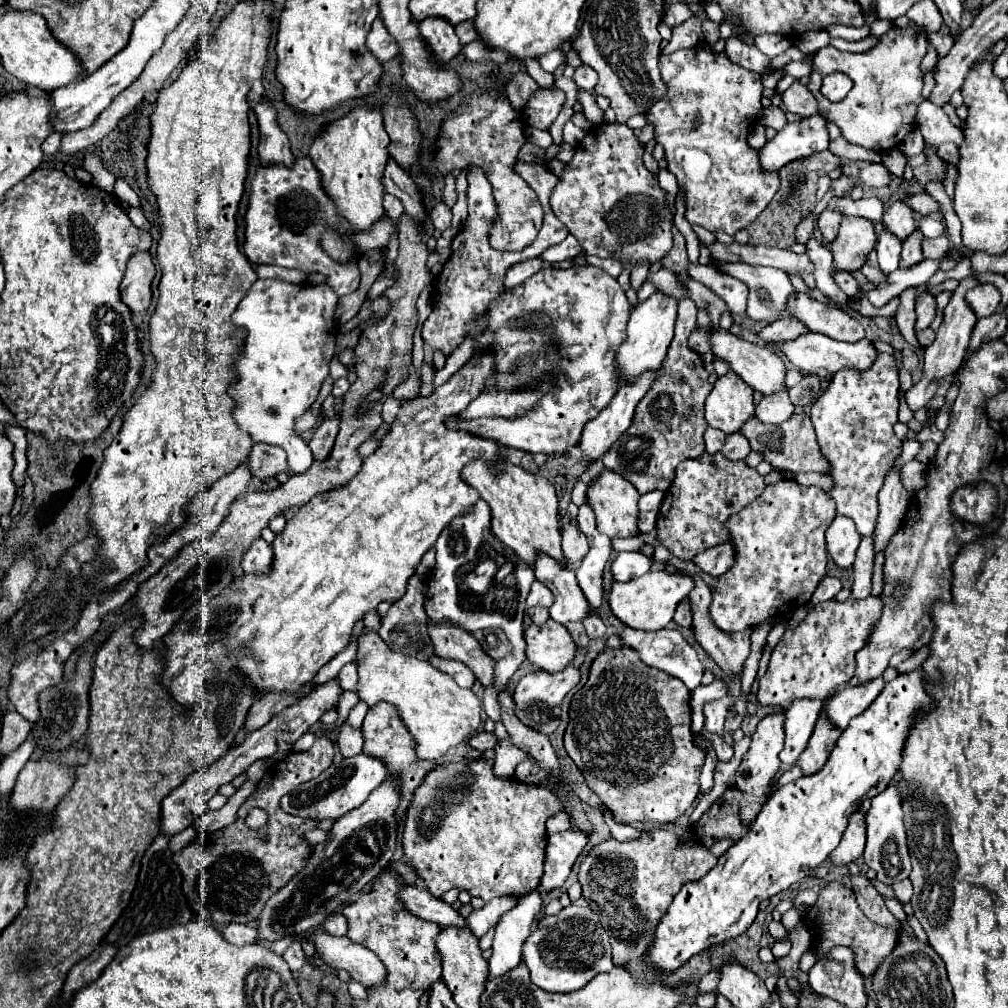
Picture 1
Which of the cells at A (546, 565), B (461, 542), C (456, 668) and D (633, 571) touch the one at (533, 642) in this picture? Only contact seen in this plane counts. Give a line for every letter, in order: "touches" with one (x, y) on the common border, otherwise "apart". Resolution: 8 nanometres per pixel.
A: touches (556, 620)
B: touches (525, 645)
C: apart
D: apart

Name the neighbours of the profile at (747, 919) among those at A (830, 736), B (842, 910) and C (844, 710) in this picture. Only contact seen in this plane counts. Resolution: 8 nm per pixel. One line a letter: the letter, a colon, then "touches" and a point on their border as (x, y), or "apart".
A: touches (827, 759)
B: apart
C: touches (864, 710)

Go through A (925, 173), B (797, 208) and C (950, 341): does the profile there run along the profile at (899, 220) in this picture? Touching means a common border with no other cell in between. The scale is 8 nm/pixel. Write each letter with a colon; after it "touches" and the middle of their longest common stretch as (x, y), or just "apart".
A: apart
B: apart
C: apart

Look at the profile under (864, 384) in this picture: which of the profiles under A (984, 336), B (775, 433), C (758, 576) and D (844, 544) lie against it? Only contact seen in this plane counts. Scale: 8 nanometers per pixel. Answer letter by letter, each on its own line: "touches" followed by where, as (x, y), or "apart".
A: apart
B: touches (816, 443)
C: touches (834, 503)
D: touches (853, 523)

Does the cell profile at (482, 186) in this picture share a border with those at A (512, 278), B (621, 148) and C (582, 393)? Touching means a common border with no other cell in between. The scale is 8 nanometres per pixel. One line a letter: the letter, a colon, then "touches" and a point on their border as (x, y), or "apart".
A: touches (512, 265)
B: touches (554, 212)
C: touches (481, 311)

